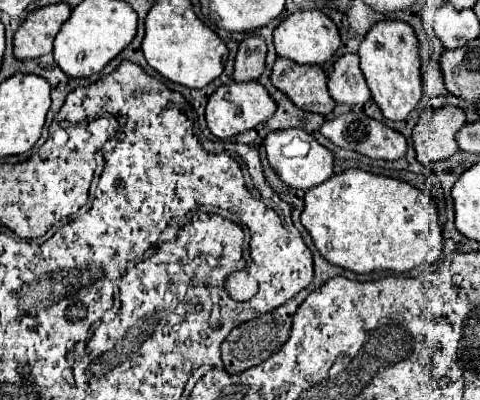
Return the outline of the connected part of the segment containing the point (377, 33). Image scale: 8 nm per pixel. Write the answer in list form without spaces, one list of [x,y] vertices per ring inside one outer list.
[[[379,21],[375,23],[359,45],[357,55],[361,57],[361,71],[373,101],[389,121],[405,119],[421,101],[421,63],[419,63],[419,41],[413,29],[405,21]]]

